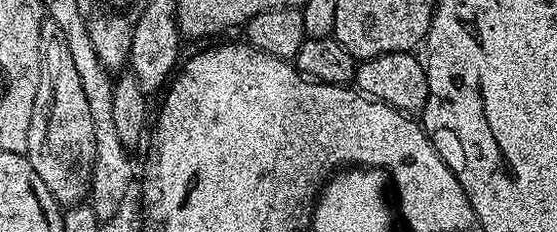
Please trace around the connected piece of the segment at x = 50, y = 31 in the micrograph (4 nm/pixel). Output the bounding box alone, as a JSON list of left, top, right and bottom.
[26,18,95,205]

